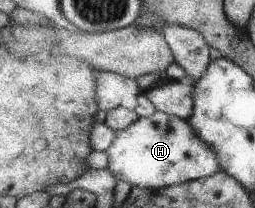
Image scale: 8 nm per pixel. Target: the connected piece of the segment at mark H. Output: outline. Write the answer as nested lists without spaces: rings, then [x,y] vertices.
[[[157,111],[148,117],[139,117],[126,129],[117,131],[114,141],[108,149],[107,167],[117,180],[127,181],[133,186],[146,189],[160,189],[172,184],[179,184],[207,178],[221,171],[220,159],[200,139],[187,119]]]

